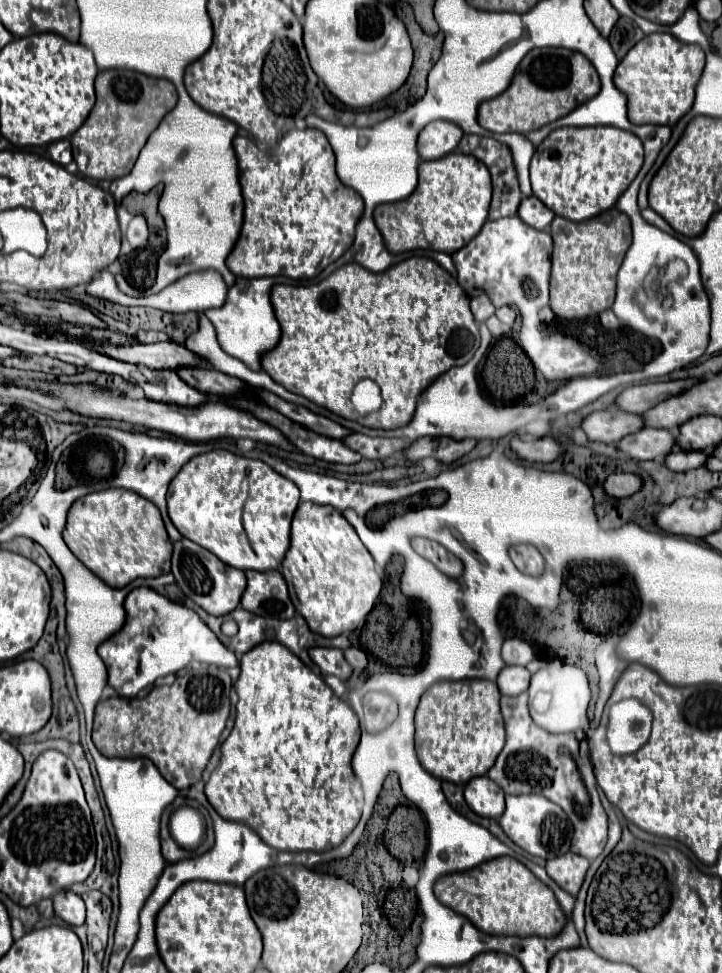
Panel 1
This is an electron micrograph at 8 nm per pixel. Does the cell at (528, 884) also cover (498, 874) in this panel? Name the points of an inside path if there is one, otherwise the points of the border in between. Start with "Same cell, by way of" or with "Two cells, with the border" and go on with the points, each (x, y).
Same cell, by way of (513, 877)

